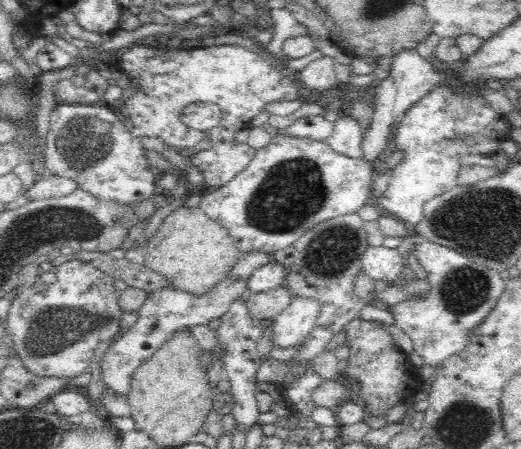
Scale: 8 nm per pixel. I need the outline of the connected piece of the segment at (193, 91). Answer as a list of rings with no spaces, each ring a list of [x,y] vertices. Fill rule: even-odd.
[[[221,44],[221,46],[207,46],[207,48],[193,48],[191,50],[172,50],[151,48],[151,46],[129,46],[121,50],[114,67],[124,74],[124,83],[140,84],[140,91],[133,94],[125,101],[120,101],[120,107],[113,108],[121,117],[121,122],[127,131],[136,137],[149,136],[159,138],[166,147],[175,147],[174,150],[181,152],[184,150],[190,158],[192,164],[201,171],[205,189],[215,189],[225,186],[234,176],[237,176],[251,162],[257,148],[253,148],[246,142],[235,140],[237,132],[249,126],[251,120],[257,115],[265,112],[267,104],[275,101],[303,100],[299,94],[297,81],[283,77],[283,74],[275,67],[268,64],[265,58],[255,54],[243,46],[231,46],[231,44]],[[207,101],[218,104],[221,108],[220,124],[211,130],[197,131],[190,130],[181,120],[181,112],[184,106],[191,102]],[[201,140],[211,140],[212,146],[208,151],[192,152],[194,146]]]

